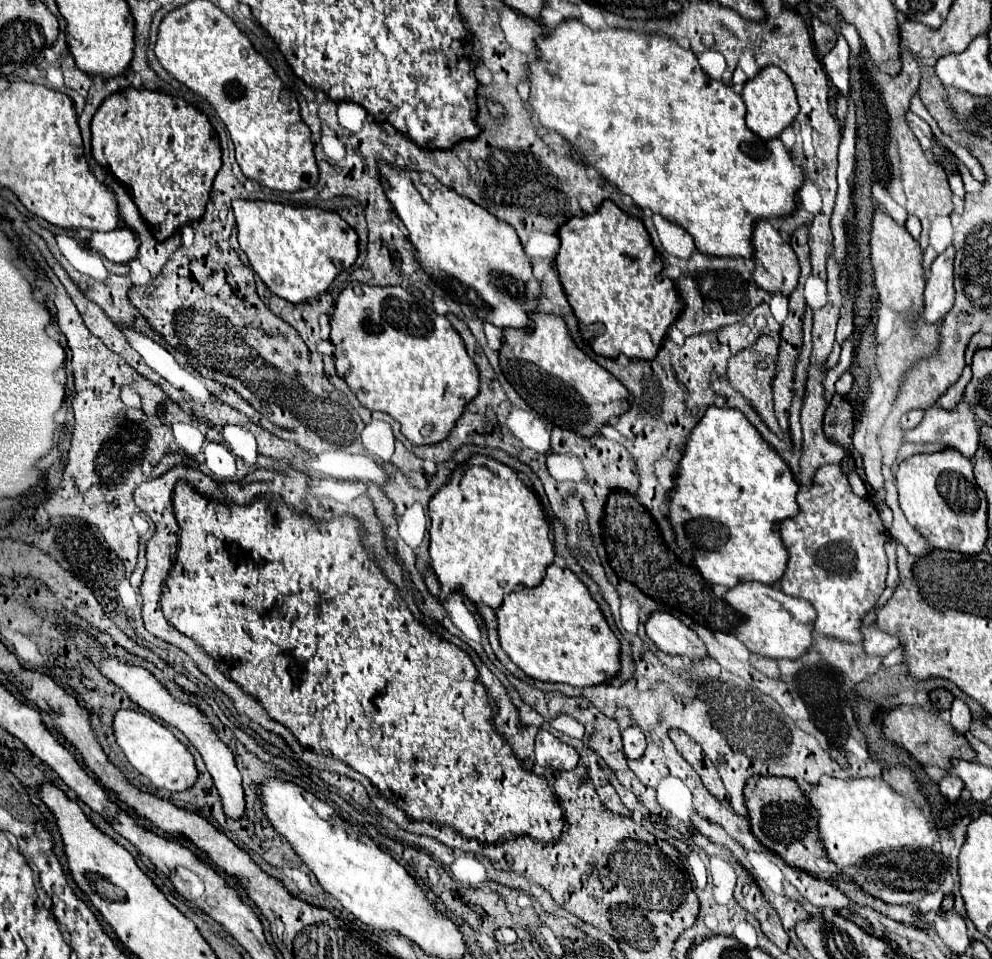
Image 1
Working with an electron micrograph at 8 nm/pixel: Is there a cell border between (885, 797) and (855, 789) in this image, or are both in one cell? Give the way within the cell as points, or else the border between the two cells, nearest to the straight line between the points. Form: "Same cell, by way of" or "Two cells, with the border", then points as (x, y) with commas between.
Same cell, by way of (869, 797)

